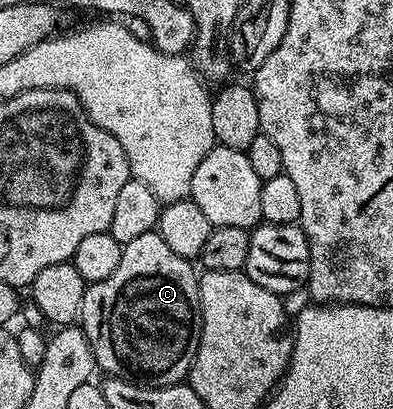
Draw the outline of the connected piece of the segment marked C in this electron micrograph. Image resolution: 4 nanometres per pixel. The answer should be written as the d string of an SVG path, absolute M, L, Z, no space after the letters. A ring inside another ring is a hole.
M151 230L122 246L119 266L115 273L111 273L111 277L86 286L79 326L91 345L98 368L102 372L105 370L106 376L151 387L169 387L188 376L201 336L199 275L196 270L193 272L193 266L190 260L173 252L160 233Z

